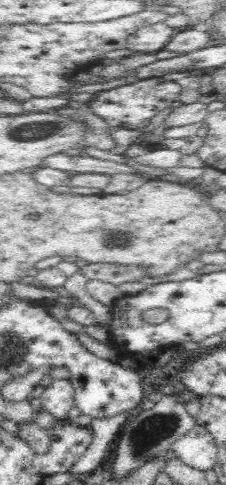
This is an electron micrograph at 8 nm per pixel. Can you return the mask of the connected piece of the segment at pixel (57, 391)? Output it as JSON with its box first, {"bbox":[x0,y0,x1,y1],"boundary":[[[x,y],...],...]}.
{"bbox":[40,379,75,421],"boundary":[[[53,379],[52,383],[44,388],[40,402],[43,410],[52,414],[57,421],[66,419],[71,408],[75,406],[74,388],[70,379]]]}

